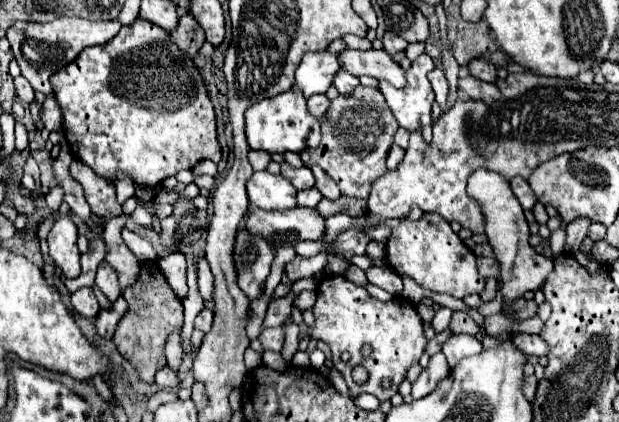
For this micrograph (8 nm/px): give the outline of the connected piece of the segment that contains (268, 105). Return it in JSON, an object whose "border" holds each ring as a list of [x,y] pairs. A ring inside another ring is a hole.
{"border":[[[292,87],[276,97],[262,99],[252,103],[246,109],[246,137],[250,149],[262,149],[268,153],[284,153],[284,151],[302,151],[320,145],[320,123],[312,113],[308,113],[306,97],[300,89]]]}

